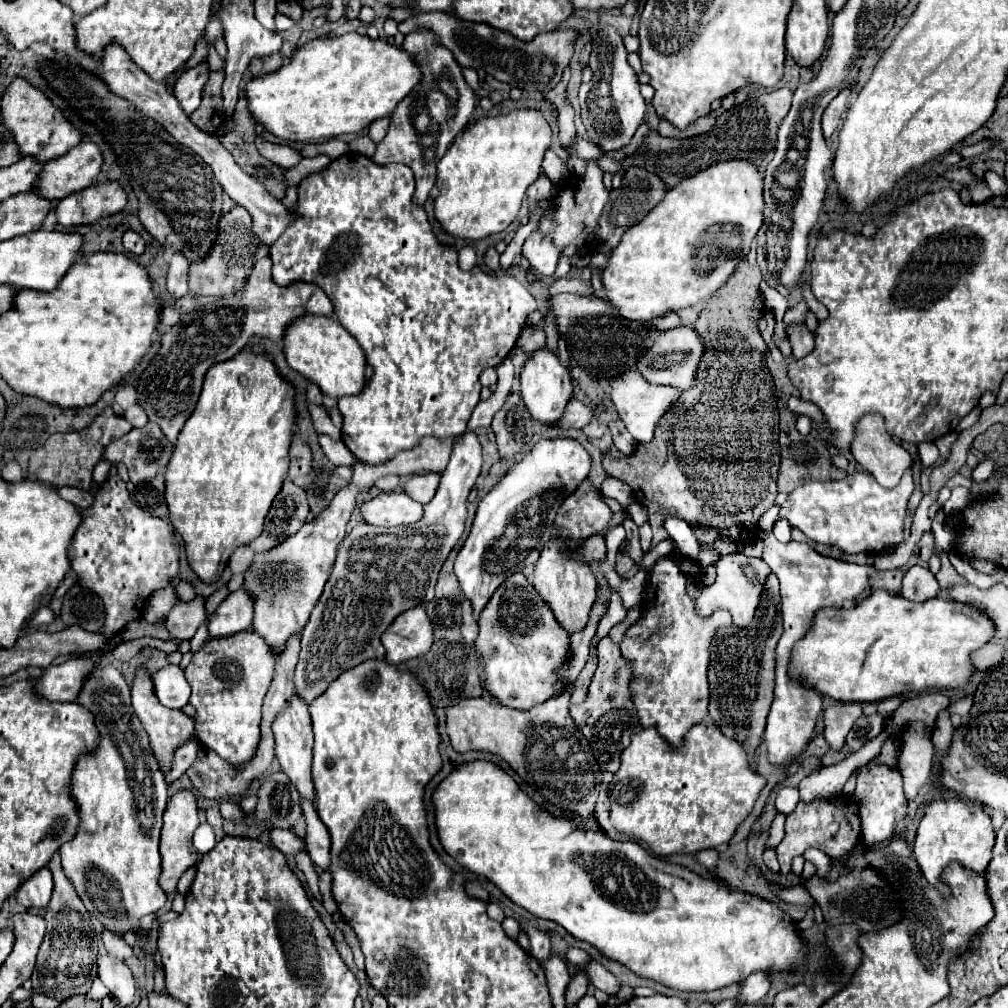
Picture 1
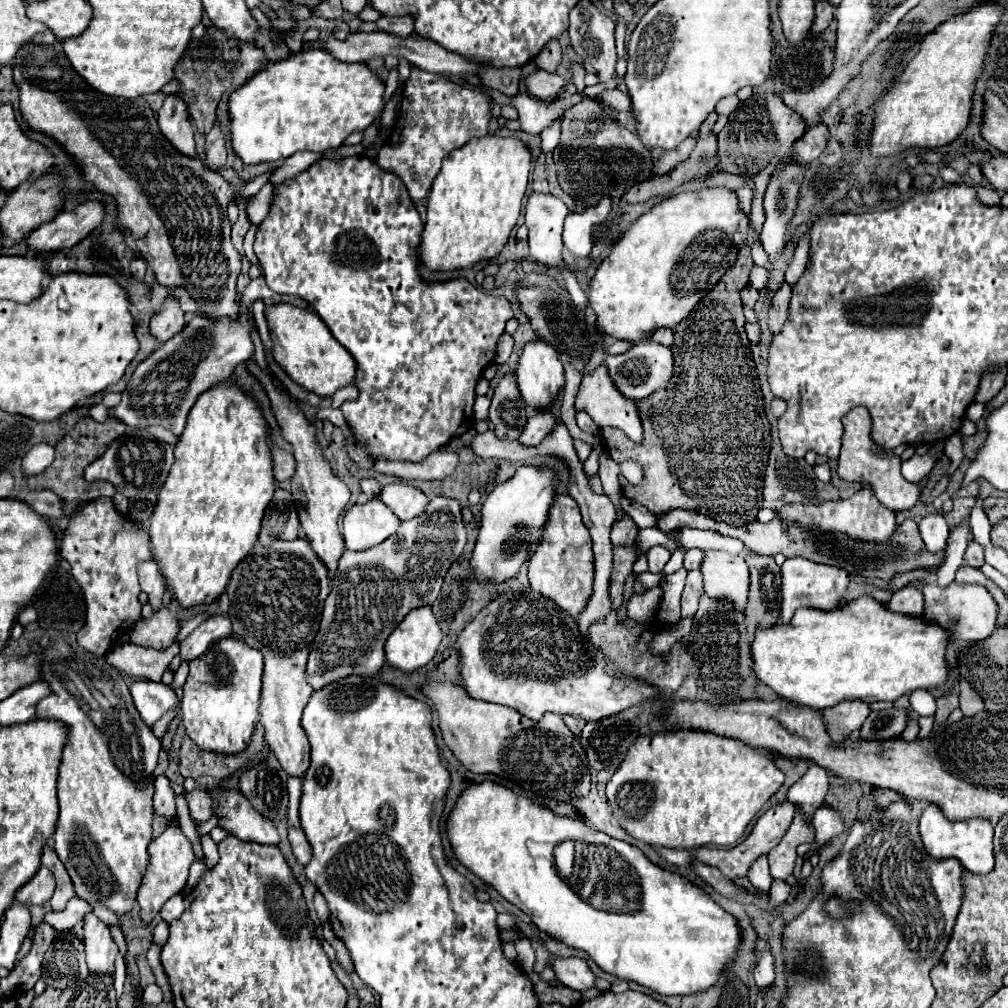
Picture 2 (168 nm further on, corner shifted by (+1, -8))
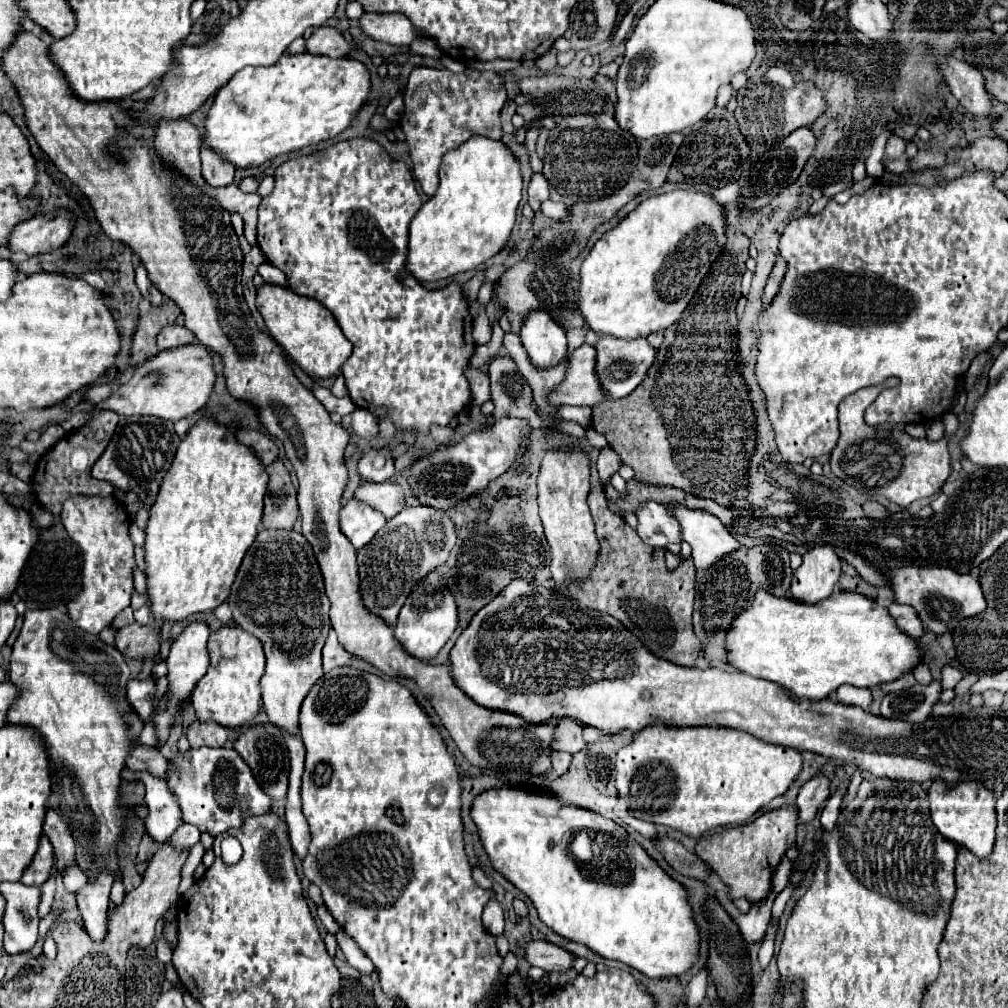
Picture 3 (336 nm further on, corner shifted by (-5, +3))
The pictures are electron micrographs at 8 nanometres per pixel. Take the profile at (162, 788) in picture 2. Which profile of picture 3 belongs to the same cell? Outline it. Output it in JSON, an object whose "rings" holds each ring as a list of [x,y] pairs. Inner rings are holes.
{"rings":[[[150,772],[138,774],[140,780],[146,786],[146,796],[144,796],[144,806],[148,808],[148,816],[144,818],[146,824],[146,834],[154,842],[166,842],[172,832],[182,824],[182,812],[168,790],[166,780],[154,778]]]}

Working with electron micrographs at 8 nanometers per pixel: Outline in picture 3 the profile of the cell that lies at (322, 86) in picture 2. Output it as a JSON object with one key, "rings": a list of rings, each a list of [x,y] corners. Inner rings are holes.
{"rings":[[[282,54],[282,58],[268,68],[242,68],[234,78],[222,86],[210,110],[204,118],[204,144],[222,156],[224,162],[230,162],[234,168],[254,168],[264,162],[300,150],[310,144],[334,138],[348,128],[348,122],[358,114],[360,106],[368,98],[370,76],[366,66],[348,58],[328,58],[328,56],[310,56],[310,54]]]}

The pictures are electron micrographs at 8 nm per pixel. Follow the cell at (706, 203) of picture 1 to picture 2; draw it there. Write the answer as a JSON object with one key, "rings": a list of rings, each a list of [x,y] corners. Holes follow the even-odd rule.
{"rings":[[[708,187],[700,193],[680,193],[680,195],[672,195],[668,199],[664,199],[662,203],[654,205],[648,213],[640,215],[636,219],[636,223],[632,223],[624,233],[622,237],[612,245],[608,257],[598,265],[594,277],[592,277],[592,283],[590,283],[590,305],[596,313],[596,323],[598,327],[606,333],[606,335],[612,335],[616,339],[626,339],[626,341],[640,341],[640,339],[646,339],[650,337],[656,329],[660,327],[676,327],[680,321],[684,321],[688,317],[688,313],[692,313],[692,309],[696,307],[696,303],[708,295],[708,291],[712,291],[712,287],[716,287],[716,283],[722,279],[722,275],[726,273],[726,269],[736,261],[740,249],[746,245],[746,237],[748,237],[748,215],[740,209],[740,201],[738,201],[738,195],[732,191],[732,189],[726,189],[726,187]]]}

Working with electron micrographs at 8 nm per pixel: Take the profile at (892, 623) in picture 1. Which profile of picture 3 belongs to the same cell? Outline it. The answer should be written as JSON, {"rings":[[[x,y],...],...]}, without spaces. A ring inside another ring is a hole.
{"rings":[[[762,588],[756,592],[754,604],[742,610],[742,614],[730,622],[724,648],[728,654],[728,664],[732,664],[736,670],[754,678],[776,682],[794,696],[808,700],[824,700],[842,684],[870,688],[874,684],[892,682],[912,672],[912,666],[918,664],[920,654],[918,642],[910,640],[896,628],[888,610],[862,594],[834,592],[828,600],[820,600],[818,604],[800,604],[792,598],[776,598]]]}

